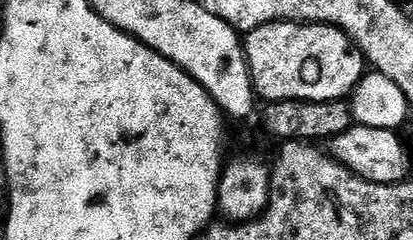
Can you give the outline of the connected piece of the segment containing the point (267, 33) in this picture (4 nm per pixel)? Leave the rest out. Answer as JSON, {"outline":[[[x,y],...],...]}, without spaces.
{"outline":[[[279,20],[276,24],[265,24],[245,33],[246,61],[250,64],[250,76],[254,79],[257,95],[263,101],[276,100],[346,100],[354,87],[362,81],[368,71],[368,61],[354,39],[337,28],[335,24],[311,24]]]}

